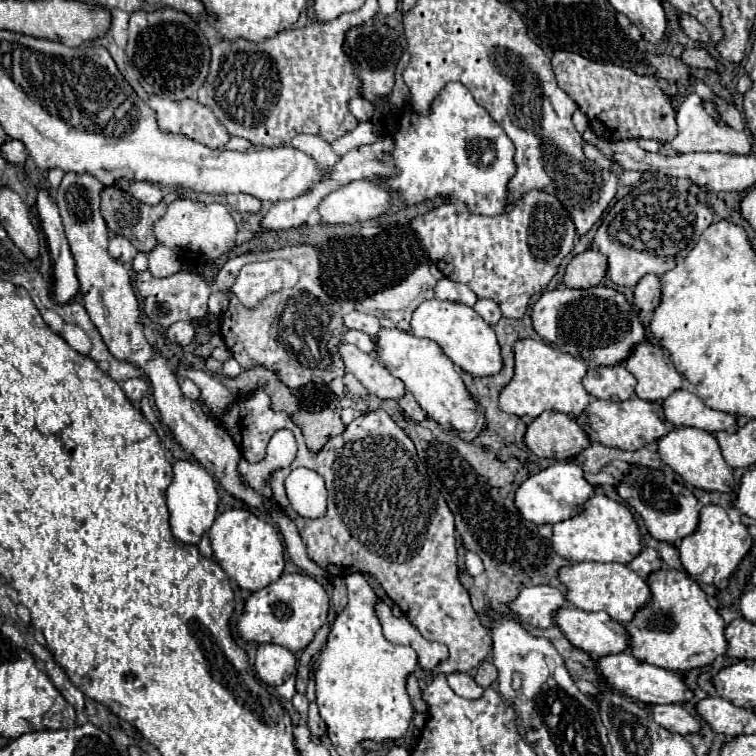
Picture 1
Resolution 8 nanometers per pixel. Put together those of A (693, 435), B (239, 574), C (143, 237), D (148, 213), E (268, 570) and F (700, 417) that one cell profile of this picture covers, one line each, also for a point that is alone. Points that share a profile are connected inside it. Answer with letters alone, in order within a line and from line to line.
A
B E
C D
F

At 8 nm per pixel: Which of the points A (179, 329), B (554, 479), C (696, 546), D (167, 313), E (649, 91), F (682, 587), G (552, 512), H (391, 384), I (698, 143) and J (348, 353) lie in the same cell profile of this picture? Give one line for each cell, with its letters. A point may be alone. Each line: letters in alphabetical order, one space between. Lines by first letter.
A
B G
C
D
E
F
H J
I

